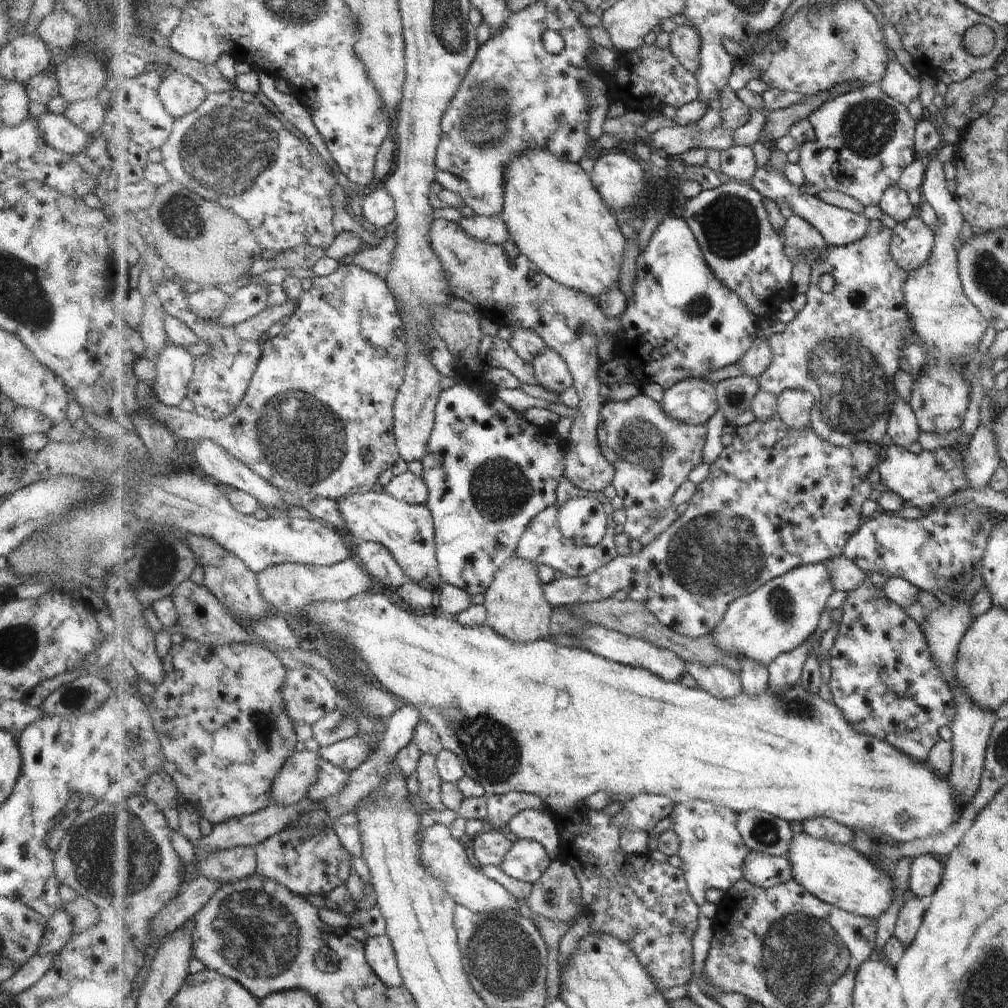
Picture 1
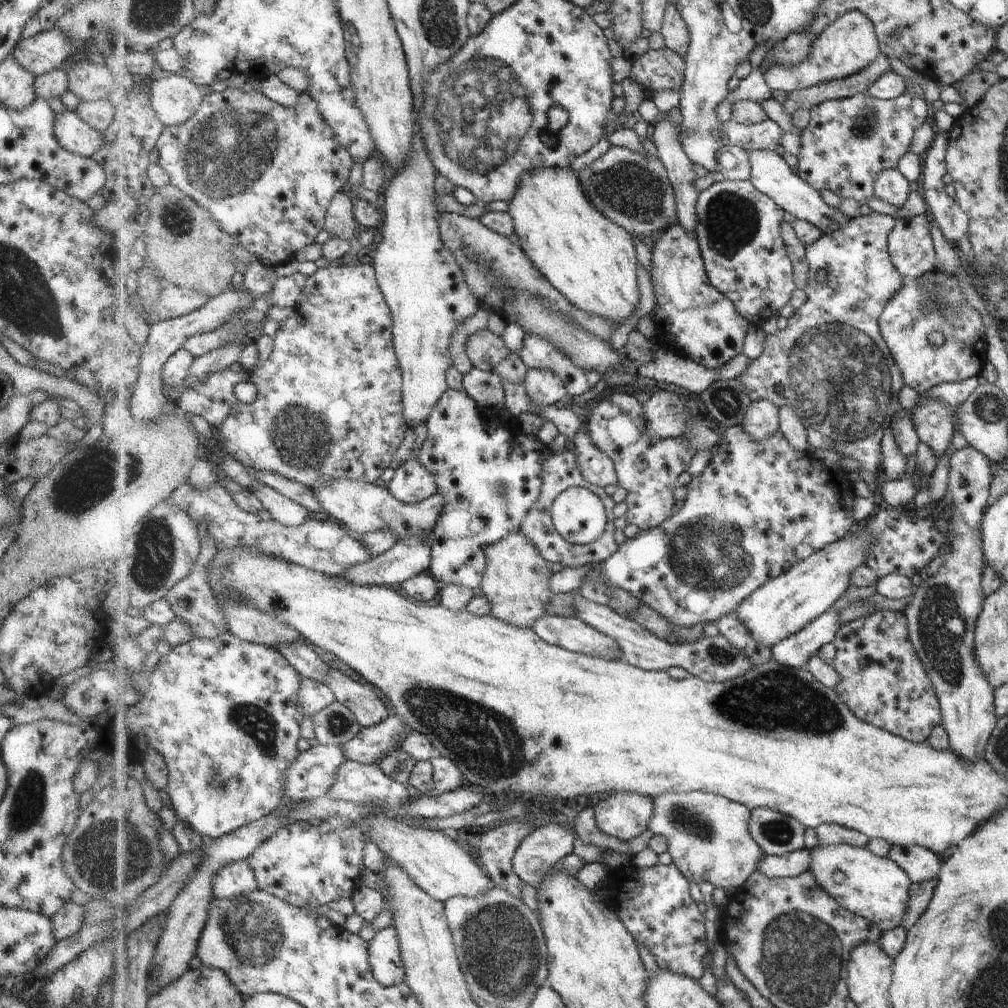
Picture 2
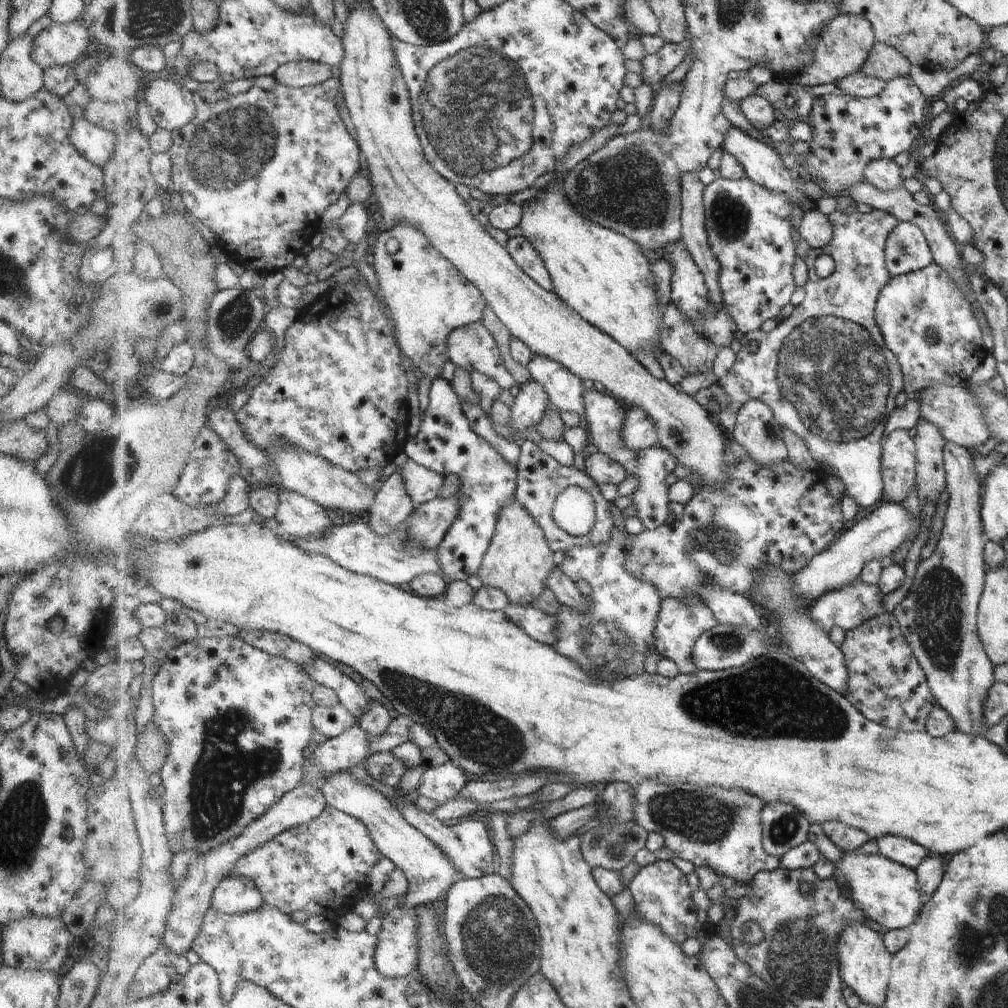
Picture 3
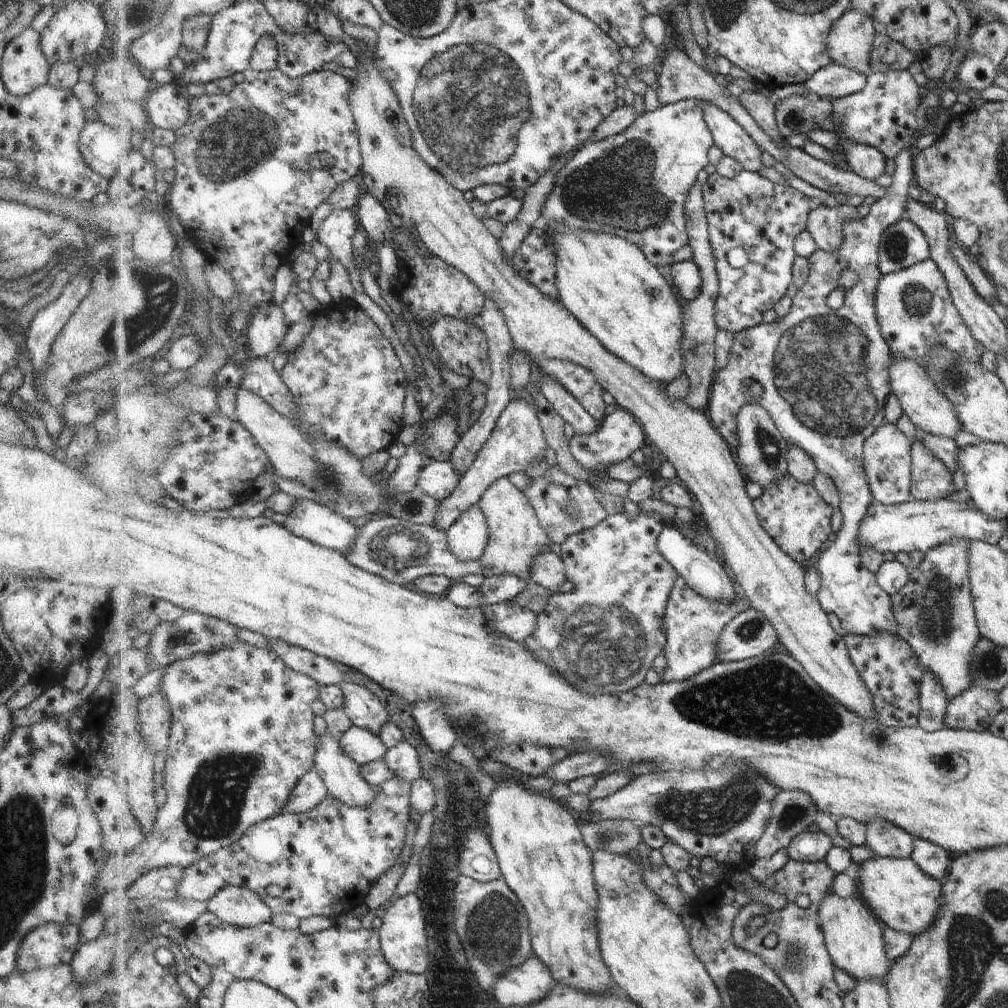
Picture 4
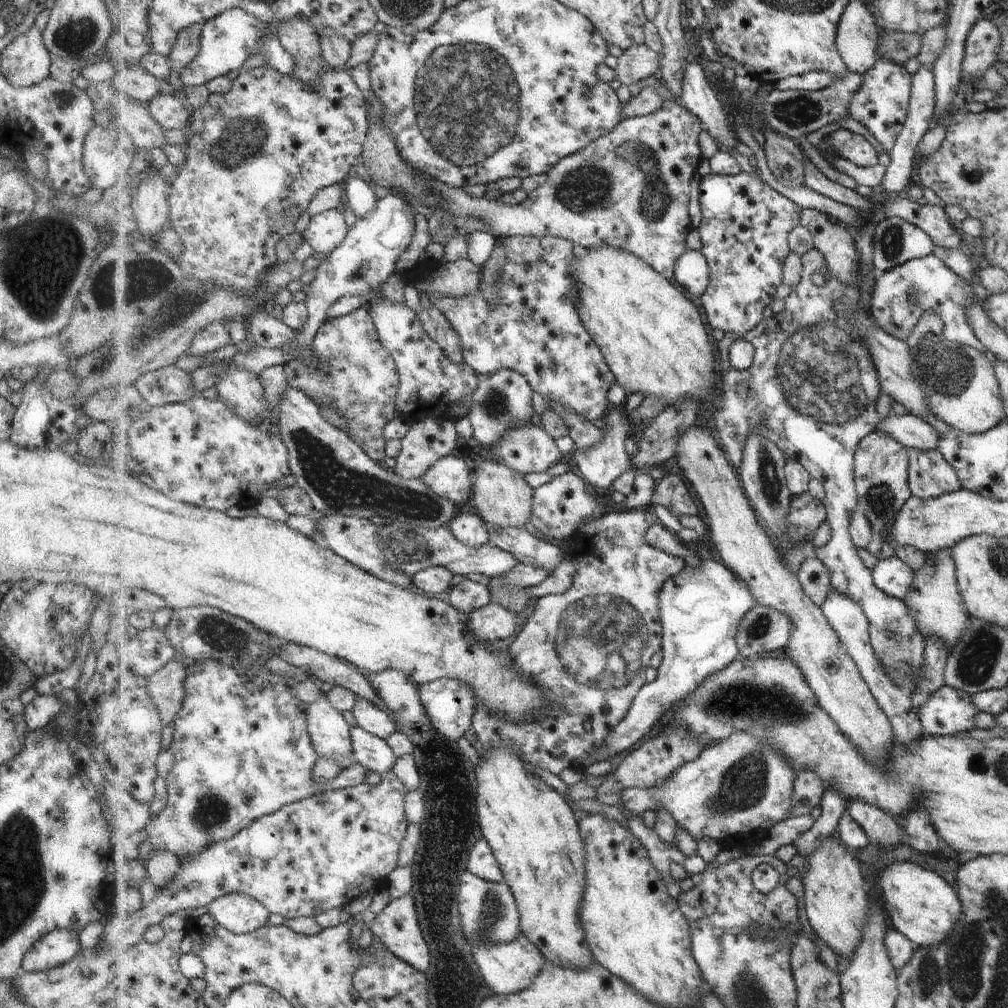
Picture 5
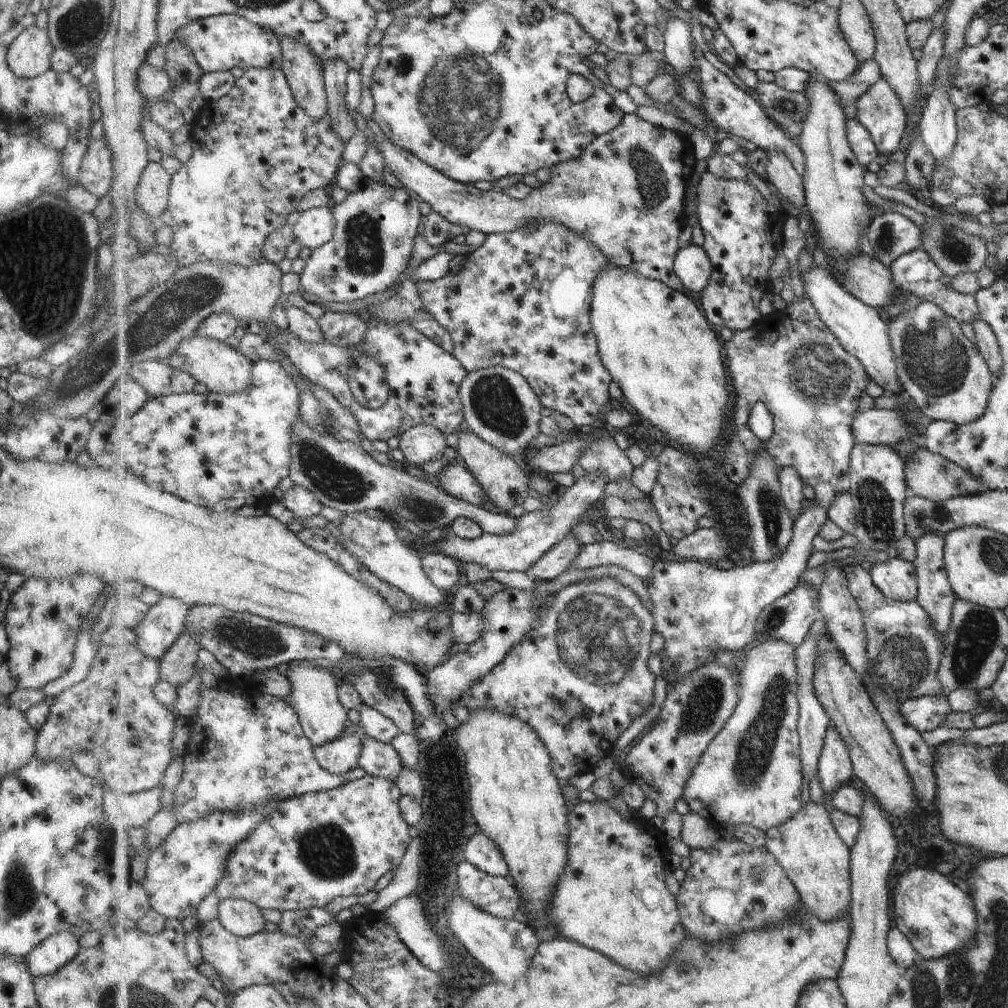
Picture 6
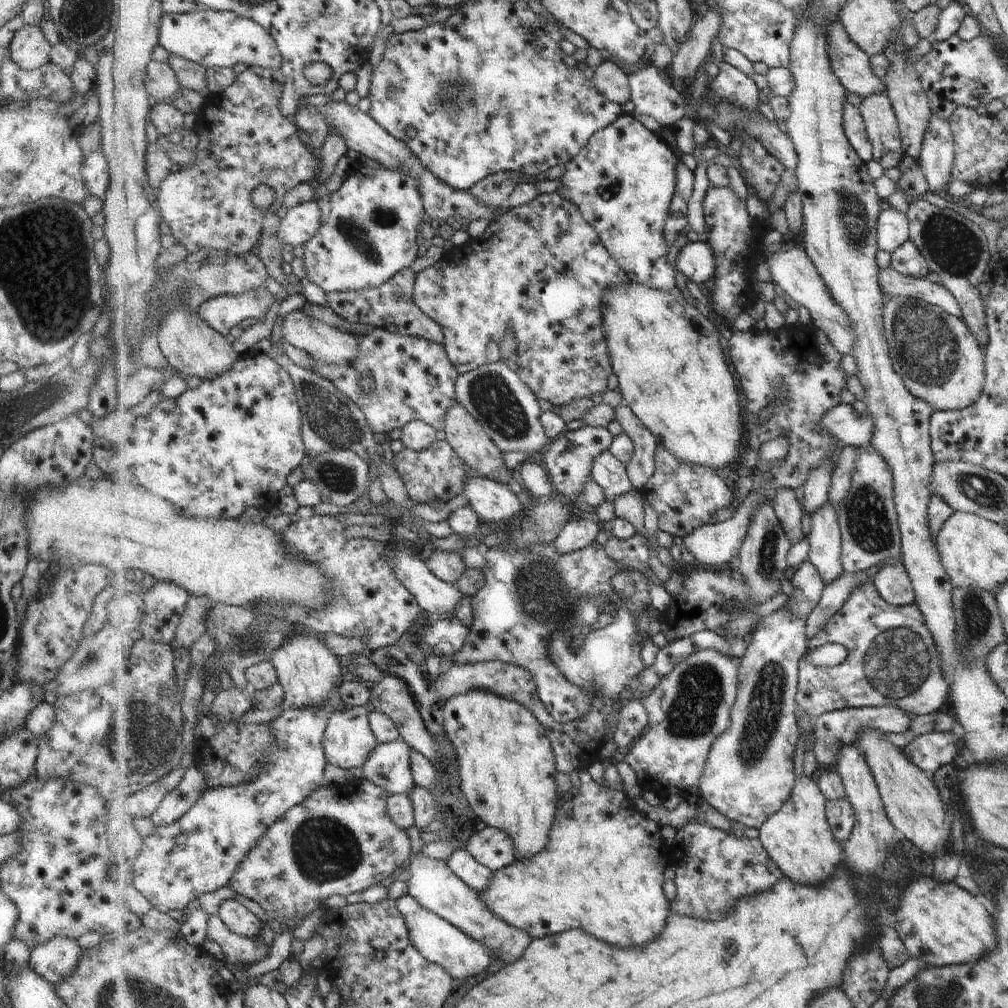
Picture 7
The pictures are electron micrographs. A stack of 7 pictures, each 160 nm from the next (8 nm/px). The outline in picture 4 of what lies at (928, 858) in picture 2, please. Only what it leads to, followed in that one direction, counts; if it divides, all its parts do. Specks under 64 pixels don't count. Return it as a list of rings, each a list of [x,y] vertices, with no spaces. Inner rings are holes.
[[[879,817],[867,824],[868,846],[879,857],[909,859],[914,837],[905,829]]]

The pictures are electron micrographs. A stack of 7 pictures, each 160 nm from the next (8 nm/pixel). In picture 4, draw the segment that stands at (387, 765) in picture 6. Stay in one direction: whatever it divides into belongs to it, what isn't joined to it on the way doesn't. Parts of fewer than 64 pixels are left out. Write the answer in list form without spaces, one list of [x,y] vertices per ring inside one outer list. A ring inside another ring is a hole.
[[[355,725],[341,734],[341,744],[345,752],[361,766],[385,759],[388,751],[379,735]]]

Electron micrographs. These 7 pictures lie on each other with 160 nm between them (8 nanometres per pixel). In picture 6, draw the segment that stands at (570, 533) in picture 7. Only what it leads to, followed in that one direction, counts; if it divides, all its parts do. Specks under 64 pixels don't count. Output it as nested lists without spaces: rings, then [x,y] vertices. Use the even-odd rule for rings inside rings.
[[[570,534],[560,544],[557,544],[543,559],[539,560],[533,568],[529,568],[526,574],[528,578],[535,580],[551,581],[563,572],[569,570],[573,560],[583,552],[585,544],[579,542],[573,534]]]

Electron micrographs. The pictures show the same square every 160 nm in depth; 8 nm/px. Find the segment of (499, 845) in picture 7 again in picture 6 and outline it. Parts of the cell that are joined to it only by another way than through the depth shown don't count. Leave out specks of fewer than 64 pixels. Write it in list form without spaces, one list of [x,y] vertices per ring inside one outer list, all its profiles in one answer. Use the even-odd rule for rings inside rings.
[[[484,833],[471,838],[471,842],[467,844],[465,850],[465,858],[471,864],[475,864],[479,870],[483,870],[483,872],[487,872],[491,876],[510,876],[509,866],[505,862],[505,854]]]

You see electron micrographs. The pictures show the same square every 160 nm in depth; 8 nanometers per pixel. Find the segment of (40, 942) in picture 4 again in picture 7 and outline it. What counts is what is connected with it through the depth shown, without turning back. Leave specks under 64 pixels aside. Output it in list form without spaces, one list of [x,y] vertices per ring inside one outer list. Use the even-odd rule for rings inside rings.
[[[52,937],[30,950],[28,966],[43,980],[57,984],[73,972],[81,952],[75,939]]]

